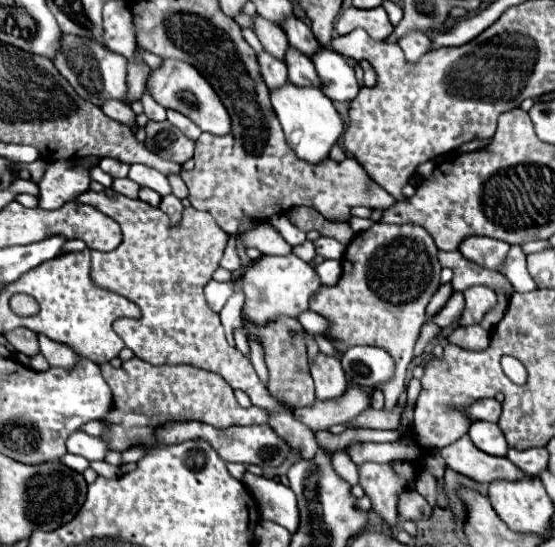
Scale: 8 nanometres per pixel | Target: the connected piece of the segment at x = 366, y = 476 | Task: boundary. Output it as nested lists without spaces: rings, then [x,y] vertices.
[[[361,463],[359,465],[359,485],[371,499],[371,509],[389,527],[399,527],[397,501],[403,491],[411,491],[413,483],[393,471],[393,463]]]

